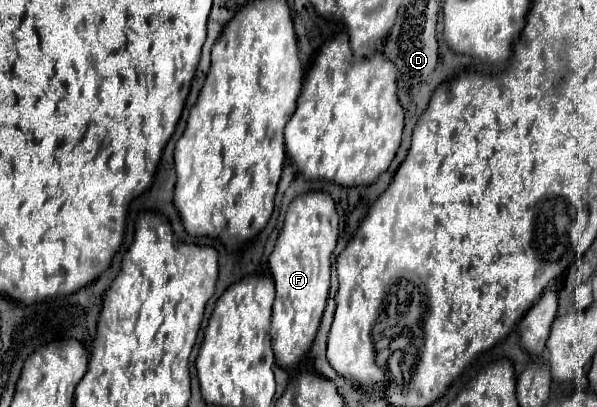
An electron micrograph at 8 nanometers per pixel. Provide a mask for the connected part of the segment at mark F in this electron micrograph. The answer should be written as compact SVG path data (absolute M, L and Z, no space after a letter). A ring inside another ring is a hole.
M308 192L288 208L284 228L270 256L270 272L276 286L272 310L272 350L280 368L292 370L312 348L330 288L330 256L338 238L338 214L326 192Z

